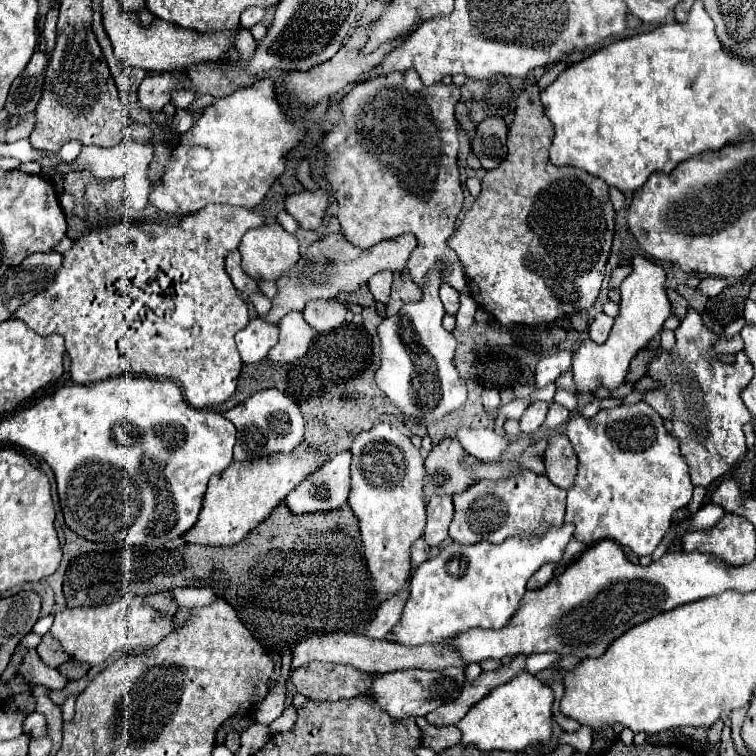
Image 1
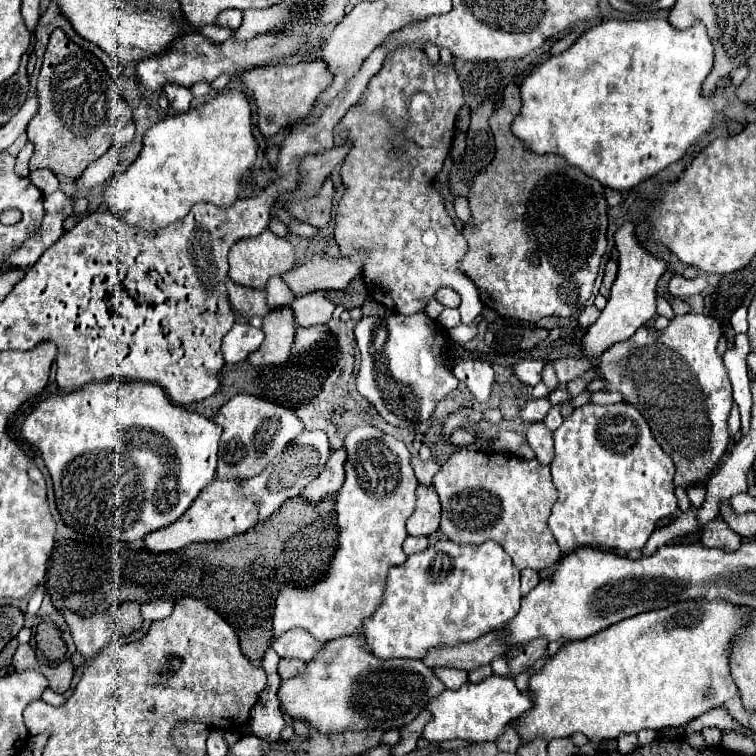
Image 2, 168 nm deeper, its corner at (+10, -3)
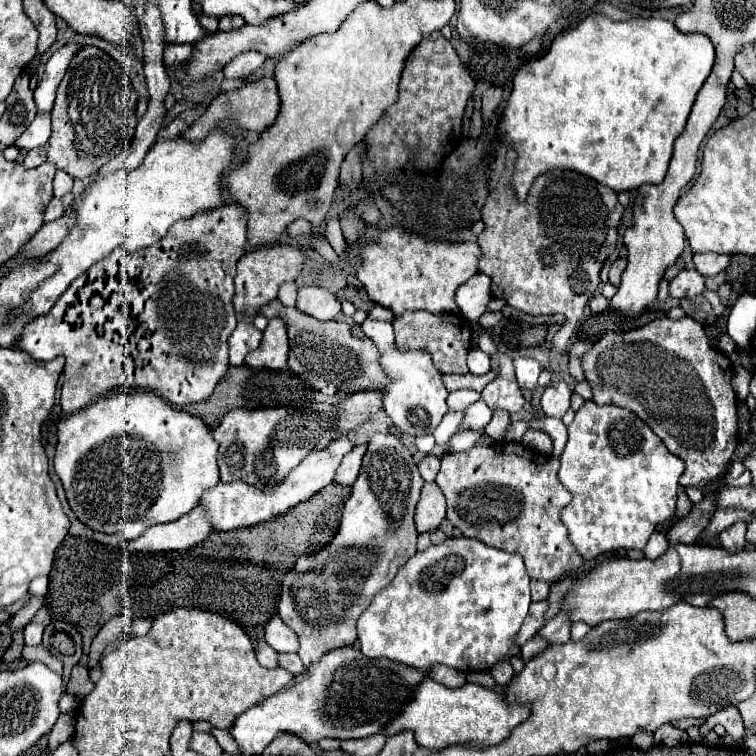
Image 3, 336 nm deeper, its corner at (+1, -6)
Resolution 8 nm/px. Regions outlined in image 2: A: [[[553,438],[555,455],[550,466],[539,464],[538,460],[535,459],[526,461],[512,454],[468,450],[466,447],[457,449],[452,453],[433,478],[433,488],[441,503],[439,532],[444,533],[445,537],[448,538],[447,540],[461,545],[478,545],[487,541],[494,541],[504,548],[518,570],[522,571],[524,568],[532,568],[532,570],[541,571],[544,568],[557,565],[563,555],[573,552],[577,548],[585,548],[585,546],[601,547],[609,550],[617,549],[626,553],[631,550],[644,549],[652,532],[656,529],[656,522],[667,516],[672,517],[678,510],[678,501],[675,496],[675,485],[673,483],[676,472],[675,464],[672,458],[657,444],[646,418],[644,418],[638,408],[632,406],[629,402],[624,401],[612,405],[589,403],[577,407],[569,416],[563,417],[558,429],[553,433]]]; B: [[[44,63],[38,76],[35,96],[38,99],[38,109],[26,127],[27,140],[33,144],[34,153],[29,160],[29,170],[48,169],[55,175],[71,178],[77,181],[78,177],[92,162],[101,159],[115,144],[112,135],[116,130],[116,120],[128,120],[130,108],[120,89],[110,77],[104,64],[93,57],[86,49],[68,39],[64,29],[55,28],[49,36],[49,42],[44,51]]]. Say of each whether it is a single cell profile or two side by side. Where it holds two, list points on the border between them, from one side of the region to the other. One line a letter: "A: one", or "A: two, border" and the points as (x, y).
A: two, border (550, 466), (550, 476), (557, 492), (557, 497), (552, 504), (547, 525), (562, 555)
B: one

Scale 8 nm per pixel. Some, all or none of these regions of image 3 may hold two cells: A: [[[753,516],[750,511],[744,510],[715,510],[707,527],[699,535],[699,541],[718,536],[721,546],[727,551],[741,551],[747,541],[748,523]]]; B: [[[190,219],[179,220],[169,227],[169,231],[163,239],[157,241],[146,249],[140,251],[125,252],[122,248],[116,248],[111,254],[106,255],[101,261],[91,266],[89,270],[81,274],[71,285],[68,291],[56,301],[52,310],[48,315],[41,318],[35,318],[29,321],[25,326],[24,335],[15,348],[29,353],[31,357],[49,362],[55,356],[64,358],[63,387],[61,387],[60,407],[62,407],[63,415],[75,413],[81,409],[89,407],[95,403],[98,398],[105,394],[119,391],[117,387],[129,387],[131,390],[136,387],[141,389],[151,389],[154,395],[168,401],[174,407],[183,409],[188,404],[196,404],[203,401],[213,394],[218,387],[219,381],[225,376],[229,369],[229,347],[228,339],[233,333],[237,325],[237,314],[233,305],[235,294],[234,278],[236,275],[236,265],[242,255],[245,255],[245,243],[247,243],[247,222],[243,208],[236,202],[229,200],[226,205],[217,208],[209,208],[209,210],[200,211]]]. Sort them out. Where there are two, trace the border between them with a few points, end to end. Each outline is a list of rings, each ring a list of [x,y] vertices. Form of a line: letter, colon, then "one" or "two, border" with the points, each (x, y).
A: two, border (747, 524), (743, 520), (734, 521), (718, 536)
B: one

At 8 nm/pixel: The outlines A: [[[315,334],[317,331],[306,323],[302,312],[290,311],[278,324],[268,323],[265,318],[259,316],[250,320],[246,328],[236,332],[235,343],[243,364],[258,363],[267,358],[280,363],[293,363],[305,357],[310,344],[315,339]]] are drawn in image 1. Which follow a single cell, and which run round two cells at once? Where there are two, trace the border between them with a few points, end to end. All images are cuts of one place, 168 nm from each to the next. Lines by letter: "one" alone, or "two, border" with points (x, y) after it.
A: two, border (277, 324), (277, 341), (267, 352), (267, 357)

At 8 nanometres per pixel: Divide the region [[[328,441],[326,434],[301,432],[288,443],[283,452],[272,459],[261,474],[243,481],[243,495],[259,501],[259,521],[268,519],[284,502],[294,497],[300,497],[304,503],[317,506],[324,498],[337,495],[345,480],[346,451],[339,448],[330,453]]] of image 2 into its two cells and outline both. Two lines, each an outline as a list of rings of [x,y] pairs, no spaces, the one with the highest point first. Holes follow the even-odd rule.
[[[301,432],[296,439],[288,443],[283,452],[272,459],[261,474],[243,481],[241,485],[243,495],[259,501],[259,521],[268,519],[284,502],[299,497],[300,491],[317,478],[331,454],[328,441],[326,434]]]
[[[343,448],[331,452],[323,471],[300,491],[300,499],[306,504],[317,506],[324,498],[337,495],[345,480],[345,461],[346,451]]]

